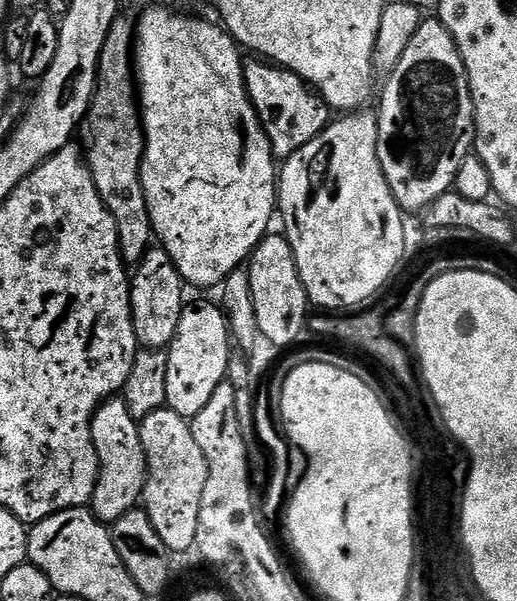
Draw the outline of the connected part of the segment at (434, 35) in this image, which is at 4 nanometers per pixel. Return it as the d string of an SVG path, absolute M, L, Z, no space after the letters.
M424 18L420 22L417 33L413 33L413 41L409 41L409 49L405 49L401 61L382 86L383 96L377 106L377 157L381 161L385 181L389 181L389 189L404 212L426 212L437 197L454 188L457 169L461 169L475 145L475 106L467 70L453 37L438 18Z

